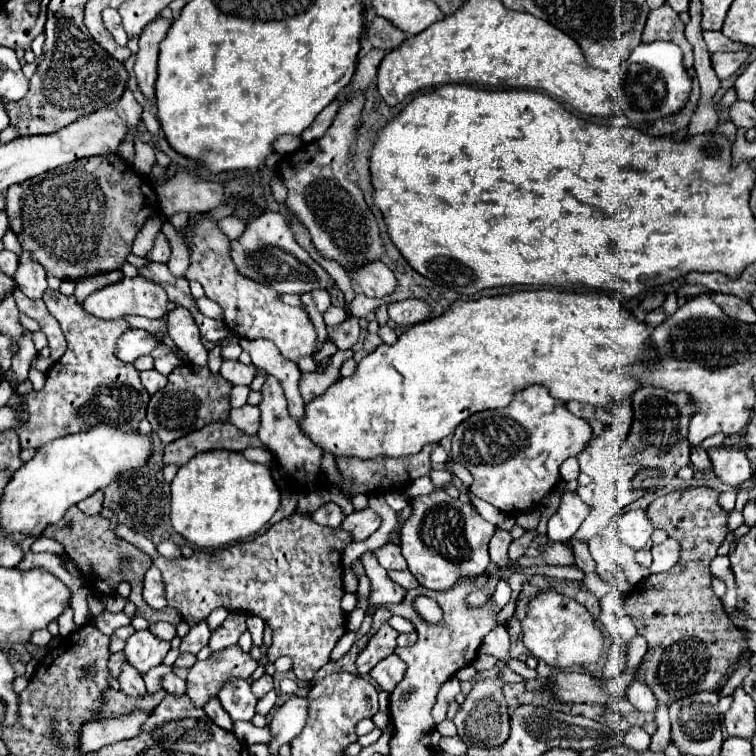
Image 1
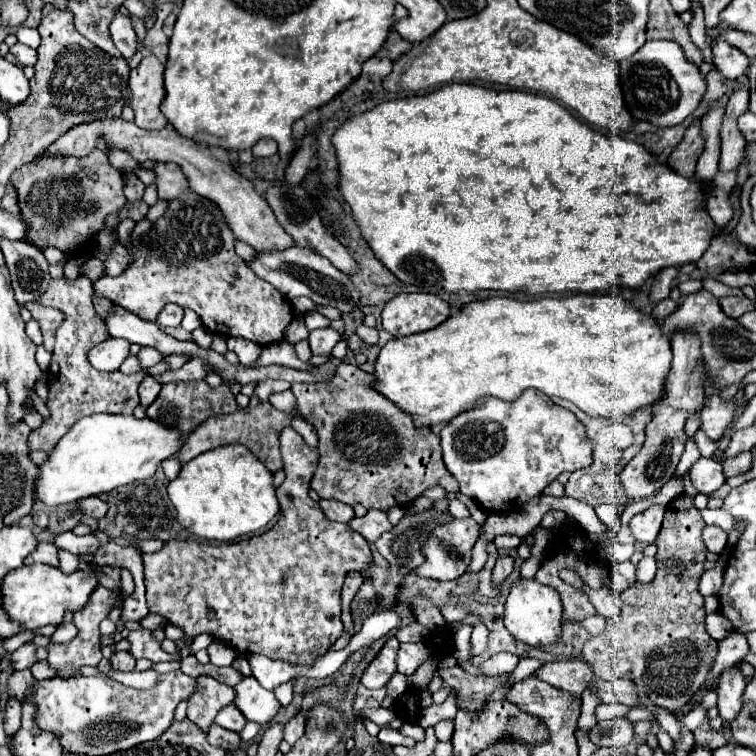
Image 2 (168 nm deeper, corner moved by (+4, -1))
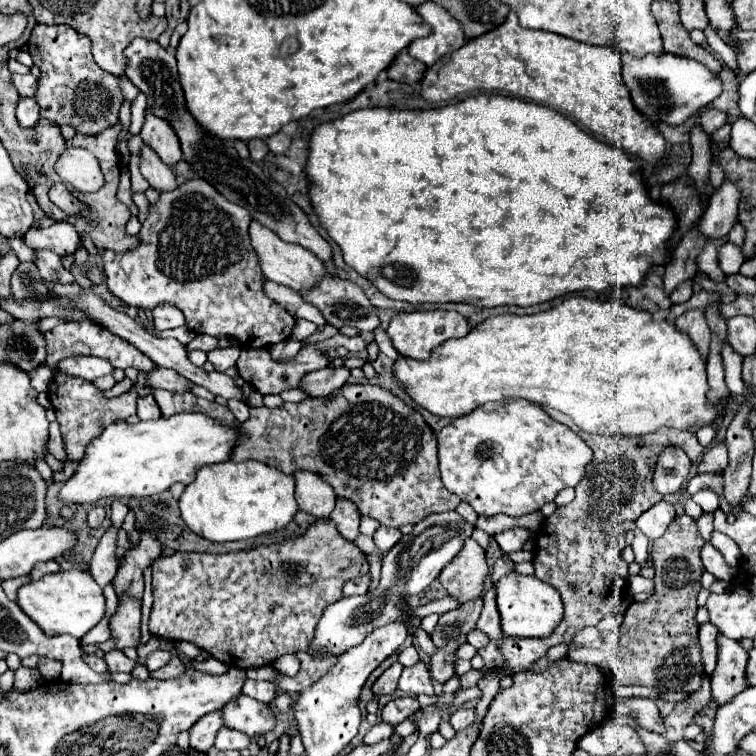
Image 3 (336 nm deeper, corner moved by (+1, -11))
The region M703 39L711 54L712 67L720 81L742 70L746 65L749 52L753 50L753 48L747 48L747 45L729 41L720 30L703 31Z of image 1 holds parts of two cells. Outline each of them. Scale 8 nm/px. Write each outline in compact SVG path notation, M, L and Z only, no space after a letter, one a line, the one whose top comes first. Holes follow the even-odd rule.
M720 30L703 31L703 39L710 54L719 52L737 52L744 50L752 52L753 48L747 48L747 45L737 44L735 41L729 41Z
M740 50L737 52L719 52L711 54L711 64L714 68L716 76L719 80L728 79L732 77L737 71L742 70L746 65L749 52Z

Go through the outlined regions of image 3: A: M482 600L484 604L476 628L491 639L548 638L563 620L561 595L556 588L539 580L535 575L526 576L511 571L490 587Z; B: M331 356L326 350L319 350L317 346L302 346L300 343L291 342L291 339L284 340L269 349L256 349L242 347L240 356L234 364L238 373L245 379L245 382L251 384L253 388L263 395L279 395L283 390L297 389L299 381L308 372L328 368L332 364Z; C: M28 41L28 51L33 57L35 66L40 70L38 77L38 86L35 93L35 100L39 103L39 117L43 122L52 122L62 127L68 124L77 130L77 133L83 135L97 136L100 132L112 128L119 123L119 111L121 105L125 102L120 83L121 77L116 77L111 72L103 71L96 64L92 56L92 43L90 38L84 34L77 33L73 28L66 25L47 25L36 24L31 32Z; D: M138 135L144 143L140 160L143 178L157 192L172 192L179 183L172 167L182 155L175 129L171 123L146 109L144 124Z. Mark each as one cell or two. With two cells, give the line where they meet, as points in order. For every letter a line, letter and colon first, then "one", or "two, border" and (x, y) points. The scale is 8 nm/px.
A: two, border (494, 585), (496, 607), (500, 616), (501, 631), (504, 636)
B: two, border (302, 346), (293, 357), (283, 362), (275, 360), (269, 354), (269, 349)
C: one
D: two, border (144, 145), (146, 144), (160, 159), (171, 167)

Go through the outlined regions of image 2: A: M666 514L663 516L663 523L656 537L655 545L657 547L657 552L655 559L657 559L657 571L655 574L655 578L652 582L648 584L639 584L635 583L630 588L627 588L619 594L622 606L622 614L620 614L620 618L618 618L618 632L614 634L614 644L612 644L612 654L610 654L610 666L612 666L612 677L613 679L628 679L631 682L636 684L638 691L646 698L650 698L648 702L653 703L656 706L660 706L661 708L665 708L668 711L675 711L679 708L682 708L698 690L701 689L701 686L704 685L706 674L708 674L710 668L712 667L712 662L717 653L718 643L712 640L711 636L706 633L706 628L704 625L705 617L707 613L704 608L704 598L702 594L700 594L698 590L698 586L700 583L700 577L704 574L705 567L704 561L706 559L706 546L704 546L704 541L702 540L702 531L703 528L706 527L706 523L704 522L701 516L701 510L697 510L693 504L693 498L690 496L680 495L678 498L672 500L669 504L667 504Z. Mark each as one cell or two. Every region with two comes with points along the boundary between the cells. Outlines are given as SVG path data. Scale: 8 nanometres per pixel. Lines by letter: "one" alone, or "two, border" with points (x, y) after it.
A: one

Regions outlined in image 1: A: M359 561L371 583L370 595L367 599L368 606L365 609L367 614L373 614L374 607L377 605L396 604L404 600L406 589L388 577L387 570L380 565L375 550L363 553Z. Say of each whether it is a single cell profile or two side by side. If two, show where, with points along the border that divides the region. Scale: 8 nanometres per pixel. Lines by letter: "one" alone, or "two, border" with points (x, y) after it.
A: one

